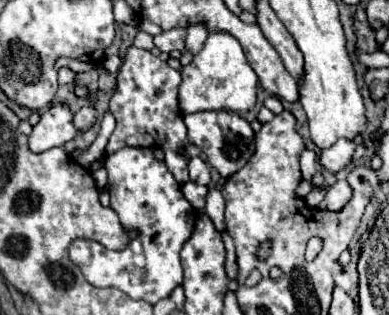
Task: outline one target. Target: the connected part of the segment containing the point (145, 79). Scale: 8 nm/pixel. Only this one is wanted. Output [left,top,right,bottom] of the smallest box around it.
[106,46,190,184]

